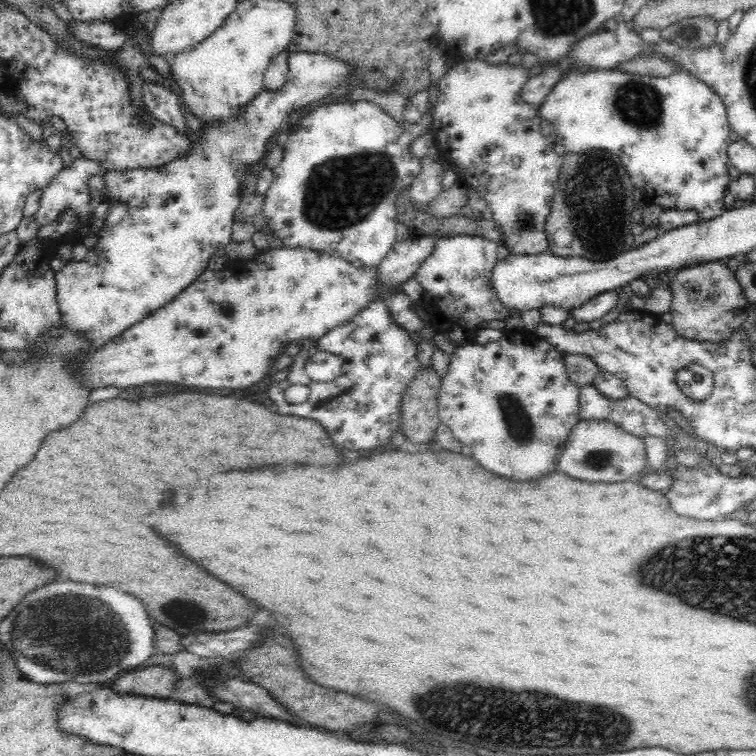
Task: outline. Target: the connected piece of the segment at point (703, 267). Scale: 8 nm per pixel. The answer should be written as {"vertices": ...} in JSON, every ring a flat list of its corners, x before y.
{"vertices":[[723,260,702,262,696,265,681,268,670,282,672,293,671,310,672,325,676,332,685,339,712,344,726,344,727,340,744,326,750,316,750,309,754,308,743,295,742,287,736,280,733,266,725,264]]}

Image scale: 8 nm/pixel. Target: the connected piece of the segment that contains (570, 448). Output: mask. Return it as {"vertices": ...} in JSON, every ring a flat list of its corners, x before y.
{"vertices":[[582,420,568,435,563,453,559,456,558,471,588,482,619,483,638,478,646,457,642,439,616,427,608,420]]}

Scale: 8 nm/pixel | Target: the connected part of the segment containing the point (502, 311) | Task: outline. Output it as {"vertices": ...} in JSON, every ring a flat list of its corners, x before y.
{"vertices":[[450,236,440,238,435,242,432,254,420,265,416,271,415,280,423,288,423,296,420,304,428,315,428,321,436,332,448,332,448,338,457,347,468,343,474,343,476,332,484,320,503,320,508,316,509,310,500,303,500,299,494,296,490,285,490,276,497,261,498,243,481,238,480,236]]}

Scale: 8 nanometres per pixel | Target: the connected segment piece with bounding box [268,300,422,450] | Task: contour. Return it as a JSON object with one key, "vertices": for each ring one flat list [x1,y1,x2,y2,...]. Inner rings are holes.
{"vertices":[[384,300,371,302,366,308,363,308,349,323,329,330,324,336,320,336,318,340,314,340,313,345,306,349,301,348,299,352,292,356,292,363,289,374,286,379,270,384,268,386,268,398,276,404,276,412,286,416,286,414,294,414,306,419,317,420,326,432,330,434,332,442,348,448,348,450,370,450,376,446,384,446,390,442,390,438,396,433,401,432,401,406,403,404,404,391,411,385,414,377,422,372,419,361,419,347,412,341,409,332,402,328,396,321,391,312,389,312,388,303],[319,350,336,354,342,360,343,372,341,376,327,381,312,381,304,364,307,357,316,354],[302,384,310,389,308,400,302,404,292,404,284,398,284,393,289,386]]}

